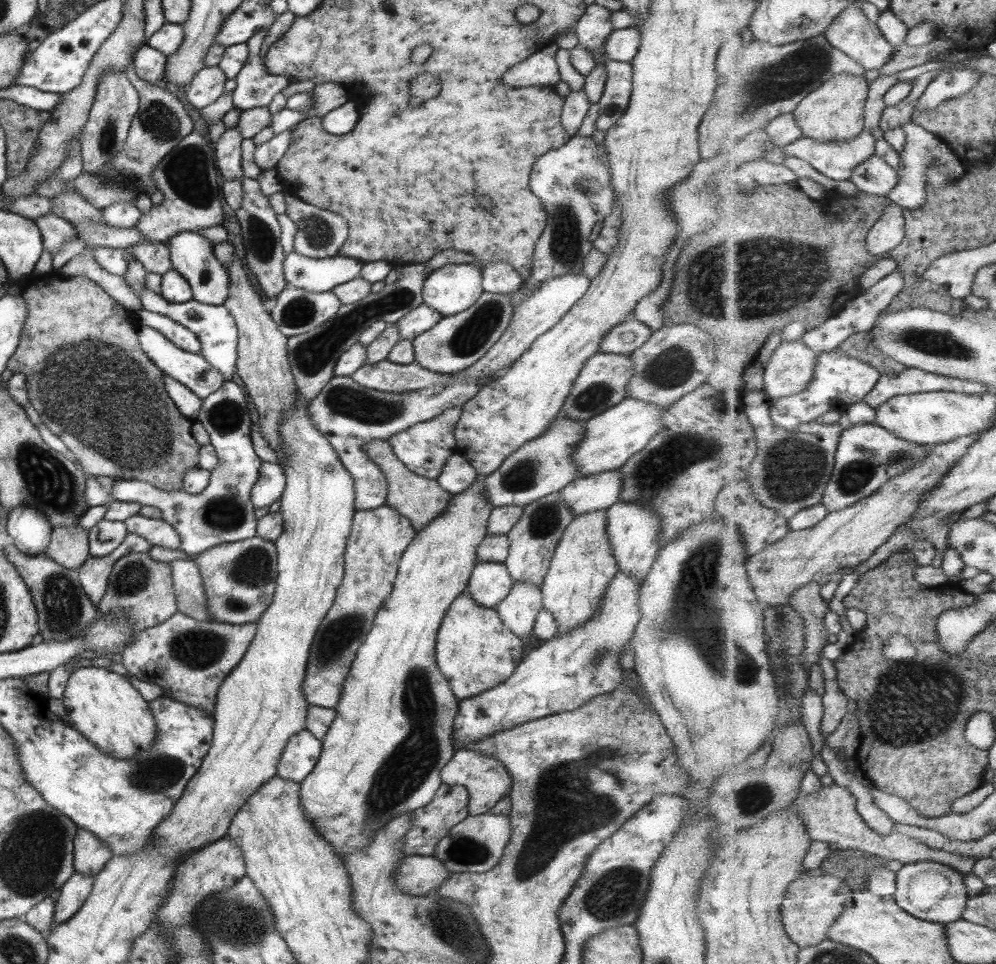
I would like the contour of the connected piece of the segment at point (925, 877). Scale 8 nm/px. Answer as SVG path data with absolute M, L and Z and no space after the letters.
M940 862L905 863L897 871L896 904L915 918L941 924L961 921L968 909L969 888L965 873Z

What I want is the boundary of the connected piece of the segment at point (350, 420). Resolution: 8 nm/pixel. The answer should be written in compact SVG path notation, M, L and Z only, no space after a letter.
M505 368L481 378L451 379L451 382L429 385L421 390L402 393L382 393L366 389L353 382L350 377L331 377L316 398L307 402L307 414L313 428L329 442L339 457L341 466L354 482L353 506L356 511L373 510L384 504L386 499L385 477L377 466L368 460L362 447L374 440L387 438L407 430L418 422L436 418L449 408L462 407L491 378L497 378Z

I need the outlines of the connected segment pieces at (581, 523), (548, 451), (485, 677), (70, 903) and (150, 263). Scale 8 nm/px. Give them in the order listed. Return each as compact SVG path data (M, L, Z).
M606 509L575 515L564 528L540 584L542 608L552 614L557 630L554 637L584 625L595 613L606 584L618 571L609 540L605 536Z
M557 416L545 430L545 434L541 434L538 438L533 438L529 442L525 442L524 446L509 453L509 456L501 462L501 466L492 474L483 478L482 491L486 494L486 499L494 507L503 505L519 505L524 507L532 500L537 500L551 493L558 493L565 485L577 479L577 468L573 466L574 449L577 443L585 437L584 421L573 420Z
M465 591L453 598L444 613L437 629L435 658L457 700L471 698L505 682L526 653L523 640L506 628L494 608L478 605Z
M73 873L71 877L59 888L59 896L54 901L53 926L65 922L80 910L93 887L93 877Z
M145 242L125 247L122 249L124 258L132 258L143 266L146 272L165 274L171 269L170 254L166 242Z

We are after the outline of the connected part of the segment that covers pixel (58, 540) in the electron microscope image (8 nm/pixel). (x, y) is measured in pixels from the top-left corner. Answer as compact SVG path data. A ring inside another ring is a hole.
M79 525L51 529L49 546L43 554L68 569L78 569L88 554L88 532Z

